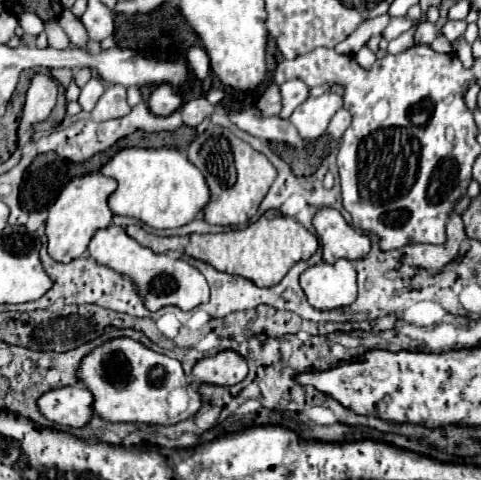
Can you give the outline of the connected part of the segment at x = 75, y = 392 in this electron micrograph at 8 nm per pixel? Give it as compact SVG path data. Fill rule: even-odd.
M85 383L47 391L37 401L41 413L53 423L67 427L85 427L93 419L95 399Z

